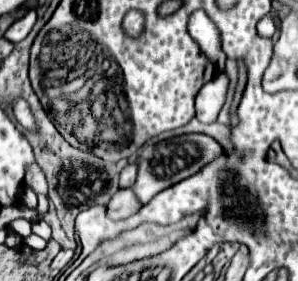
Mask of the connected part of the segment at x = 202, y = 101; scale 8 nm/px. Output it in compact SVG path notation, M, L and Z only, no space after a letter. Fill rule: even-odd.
M217 74L211 82L207 82L199 94L195 96L195 110L197 110L197 120L203 124L215 122L223 102L225 102L225 92L227 92L227 76Z

